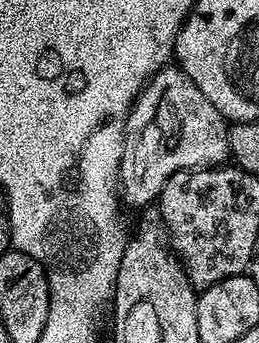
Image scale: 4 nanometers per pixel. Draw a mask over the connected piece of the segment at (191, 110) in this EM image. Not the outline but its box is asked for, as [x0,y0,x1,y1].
[119,65,229,207]

